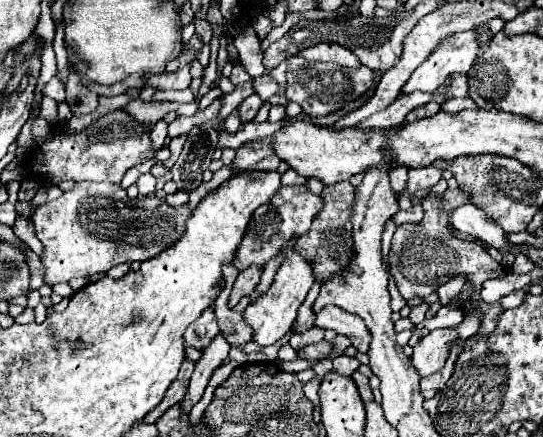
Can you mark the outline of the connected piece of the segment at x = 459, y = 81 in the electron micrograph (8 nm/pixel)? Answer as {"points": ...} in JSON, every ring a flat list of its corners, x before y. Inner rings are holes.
{"points":[[451,75,451,85,445,93,445,101,453,97,467,97,467,77,465,75]]}

